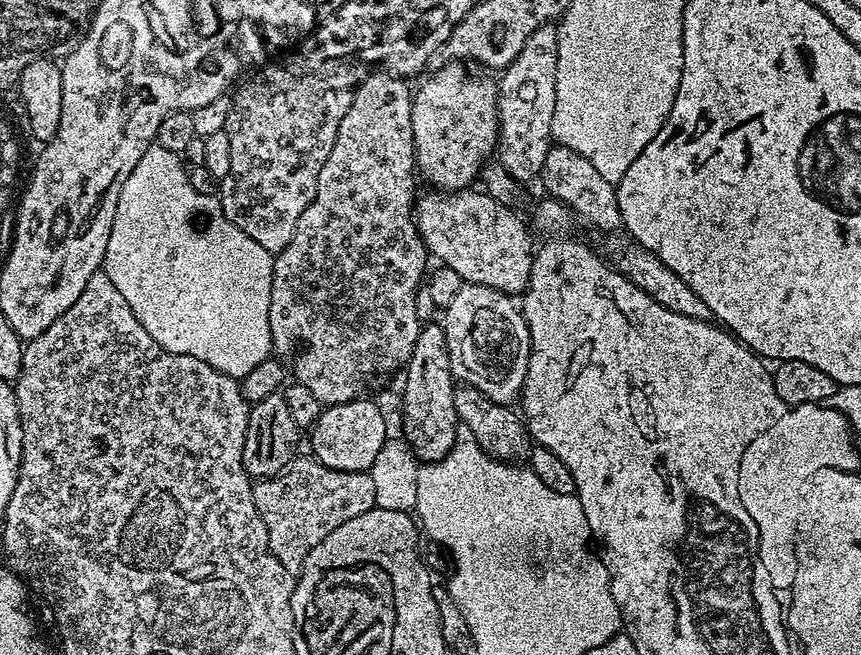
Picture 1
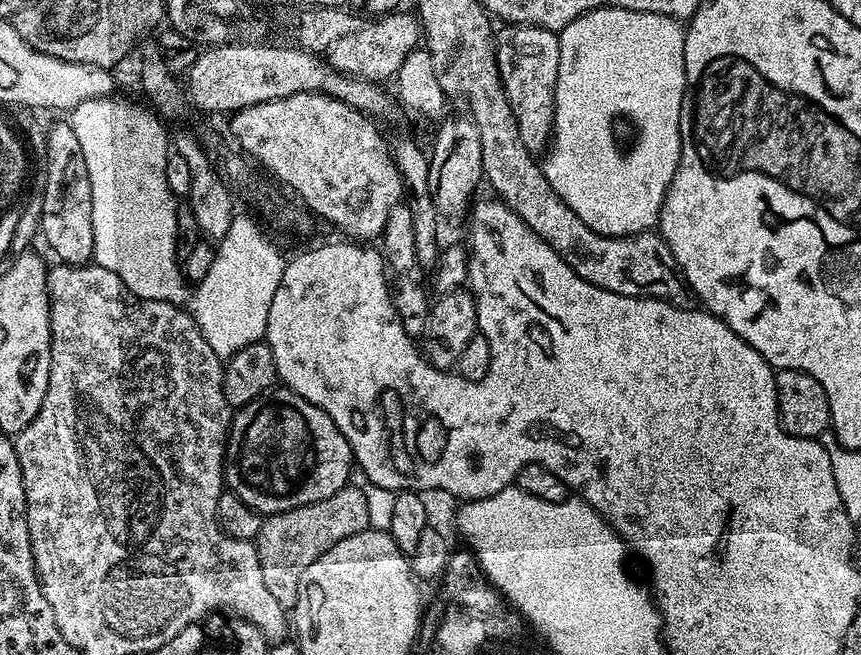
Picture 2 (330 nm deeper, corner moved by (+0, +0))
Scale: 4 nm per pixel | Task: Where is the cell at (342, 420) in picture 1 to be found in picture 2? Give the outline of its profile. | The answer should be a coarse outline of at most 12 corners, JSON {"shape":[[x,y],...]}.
{"shape":[[287,387],[233,415],[227,491],[261,517],[349,483],[352,447]]}

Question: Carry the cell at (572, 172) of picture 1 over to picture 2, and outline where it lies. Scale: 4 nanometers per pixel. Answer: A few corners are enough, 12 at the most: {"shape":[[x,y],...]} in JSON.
{"shape":[[533,24],[495,33],[522,146],[552,138],[560,37]]}

